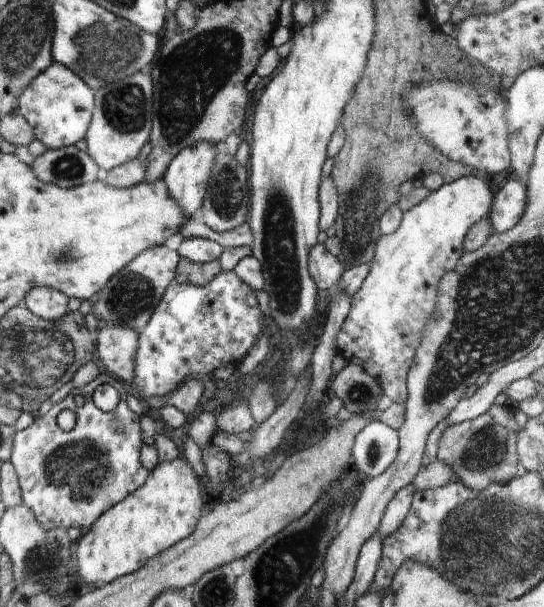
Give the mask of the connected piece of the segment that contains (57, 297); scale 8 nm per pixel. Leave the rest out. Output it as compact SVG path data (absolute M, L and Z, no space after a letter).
M33 286L25 292L22 302L29 312L43 320L61 319L67 311L69 298L56 289L47 286Z

